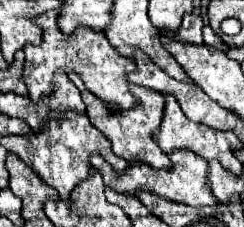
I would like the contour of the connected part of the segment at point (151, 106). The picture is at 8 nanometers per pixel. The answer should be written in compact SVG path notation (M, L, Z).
M69 73L69 79L77 85L77 89L81 91L83 103L87 105L87 117L89 121L109 139L111 149L115 155L123 157L125 161L139 161L139 163L147 163L153 169L171 169L173 163L169 159L167 153L163 153L157 147L157 141L153 139L153 133L161 127L163 121L163 105L165 105L165 97L161 93L151 93L143 87L131 85L131 91L139 97L139 101L143 101L143 105L135 105L135 109L127 109L127 113L111 113L111 109L107 109L107 105L103 105L103 101L97 101L93 97L93 93L83 85L83 81L75 75Z

